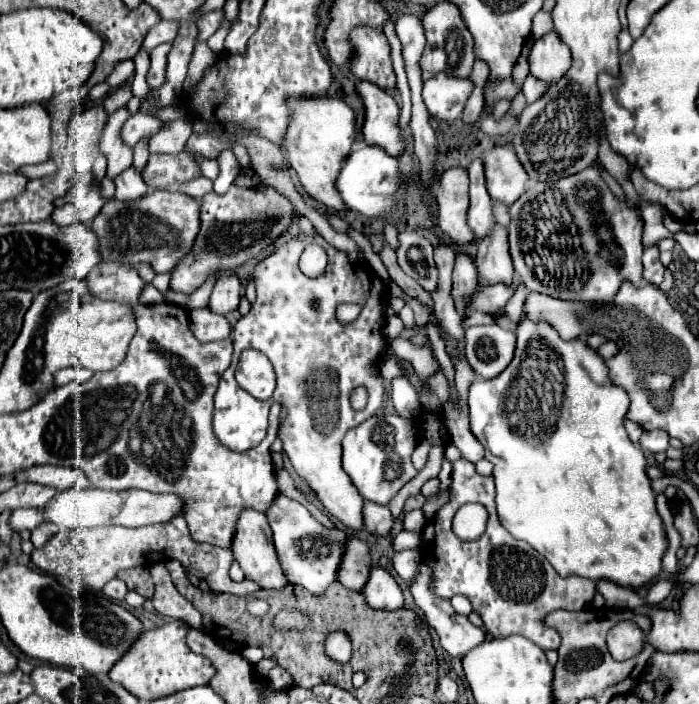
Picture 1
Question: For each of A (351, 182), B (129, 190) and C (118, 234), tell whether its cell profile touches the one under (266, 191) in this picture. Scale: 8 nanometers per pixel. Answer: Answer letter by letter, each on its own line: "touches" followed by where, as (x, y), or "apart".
A: apart
B: apart
C: touches (195, 237)

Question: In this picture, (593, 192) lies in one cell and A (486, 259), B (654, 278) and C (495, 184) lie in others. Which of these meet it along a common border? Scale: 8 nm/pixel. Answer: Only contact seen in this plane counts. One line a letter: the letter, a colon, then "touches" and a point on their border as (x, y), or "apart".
A: touches (511, 255)
B: touches (642, 266)
C: touches (520, 194)

